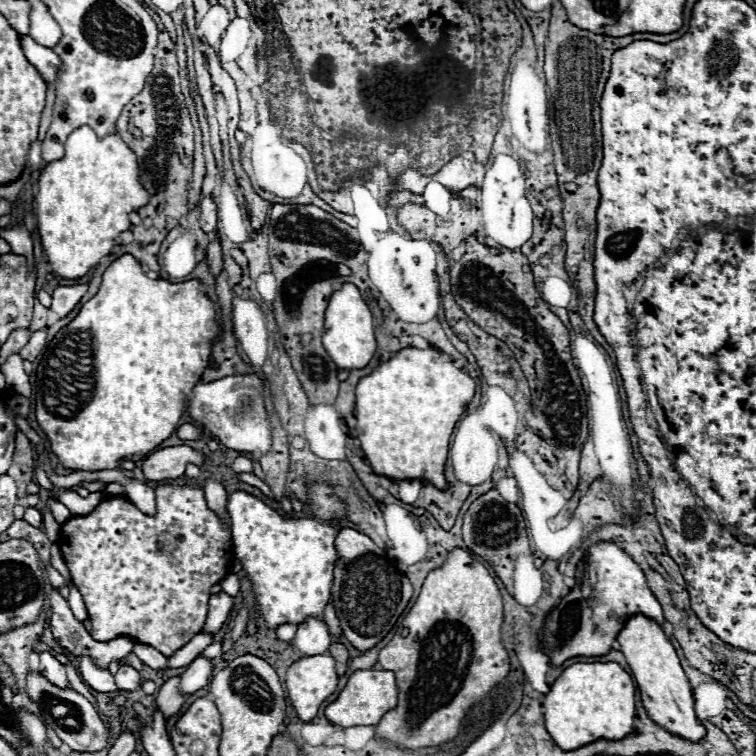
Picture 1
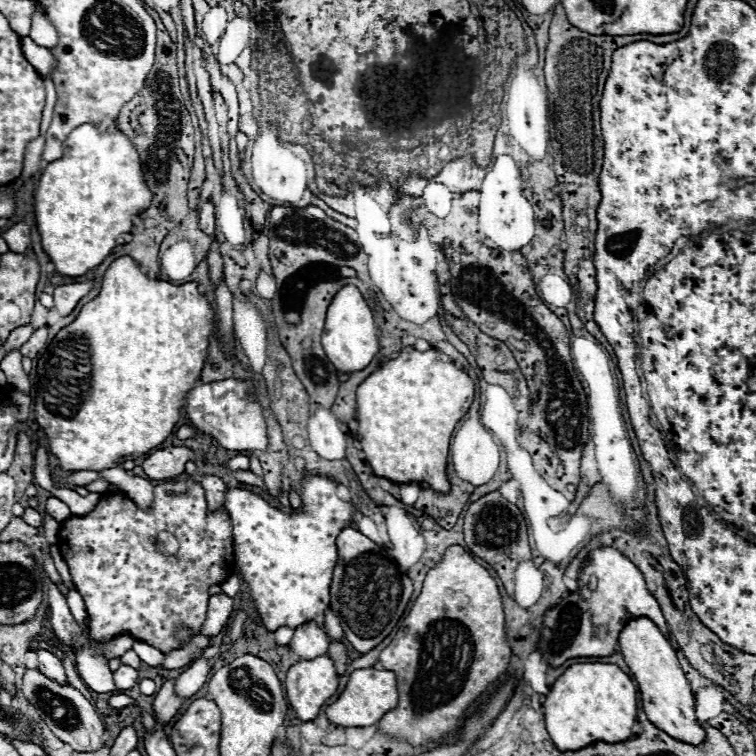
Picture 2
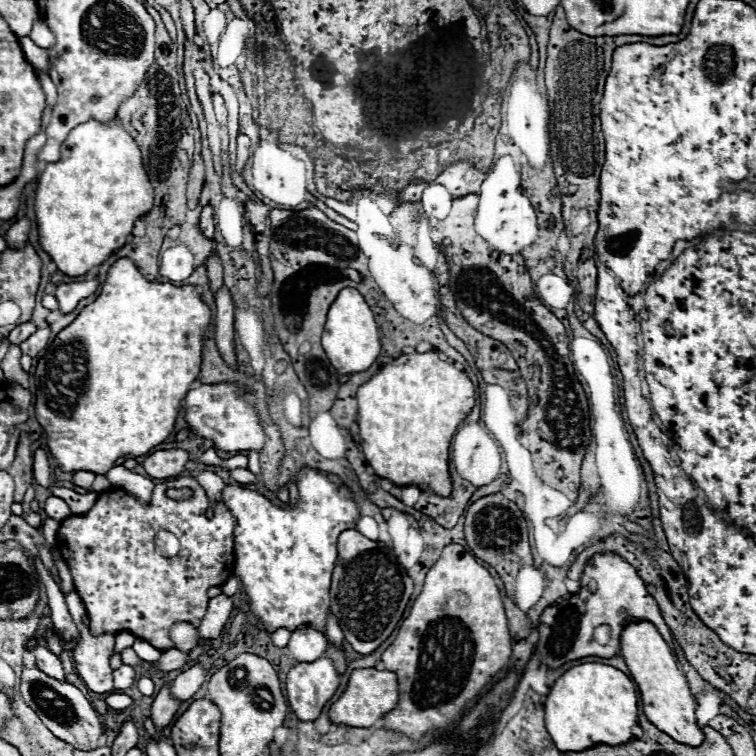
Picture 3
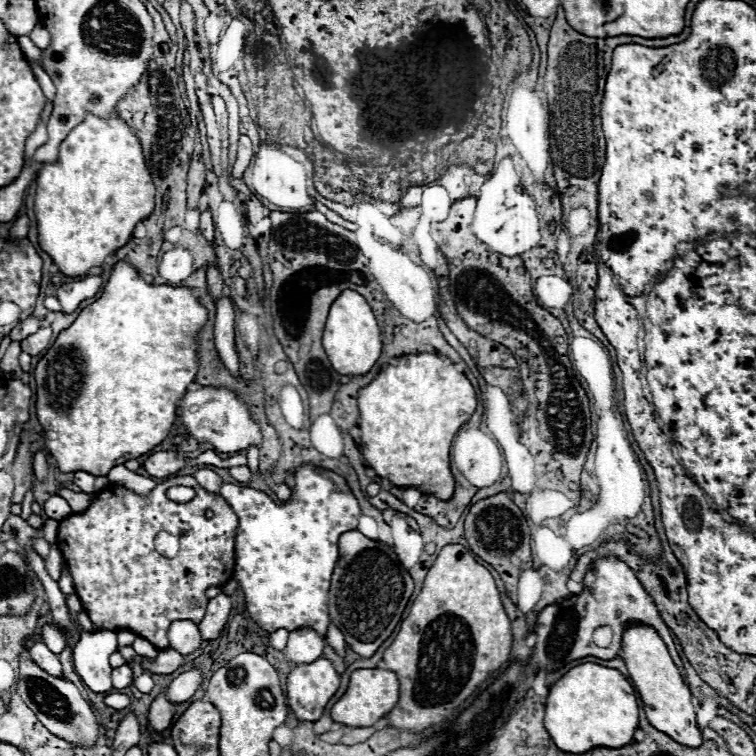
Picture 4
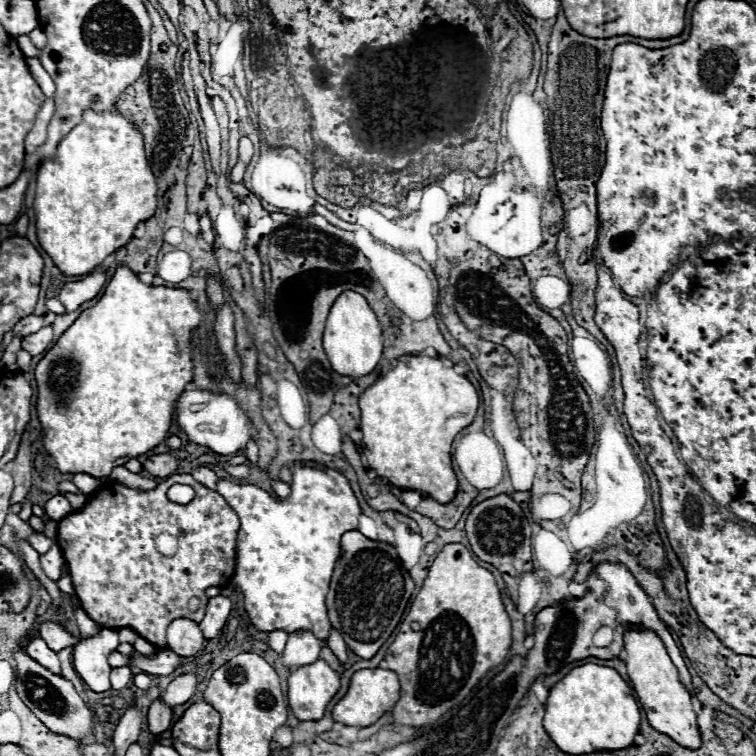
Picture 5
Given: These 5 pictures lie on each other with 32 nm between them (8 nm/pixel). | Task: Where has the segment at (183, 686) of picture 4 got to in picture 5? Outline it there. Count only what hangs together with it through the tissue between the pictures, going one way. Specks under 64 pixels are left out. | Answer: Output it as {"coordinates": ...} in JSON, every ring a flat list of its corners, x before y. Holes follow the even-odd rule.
{"coordinates":[[194,672,182,674,182,676,174,678,174,680,168,684,168,688,166,688,166,692,164,692,162,698,164,698,164,702,166,702,168,706,184,704,186,700,190,700,190,696,194,694,196,686,198,686,198,676,196,676]]}

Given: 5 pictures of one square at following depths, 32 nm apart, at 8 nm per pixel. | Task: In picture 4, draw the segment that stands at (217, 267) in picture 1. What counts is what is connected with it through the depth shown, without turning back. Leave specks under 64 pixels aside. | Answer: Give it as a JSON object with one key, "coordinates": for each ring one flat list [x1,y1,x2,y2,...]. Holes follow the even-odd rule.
{"coordinates":[[208,266,208,290,210,290,210,296,214,300,220,298,222,294,222,288,224,288,224,280,222,280,222,274,220,274,220,266]]}

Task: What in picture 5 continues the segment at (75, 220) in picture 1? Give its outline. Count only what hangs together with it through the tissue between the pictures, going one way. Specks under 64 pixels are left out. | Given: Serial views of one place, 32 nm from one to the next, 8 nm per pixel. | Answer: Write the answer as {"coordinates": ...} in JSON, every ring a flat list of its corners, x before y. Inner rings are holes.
{"coordinates":[[116,108,102,114,86,110,82,122,60,140,56,156,44,160,38,170,34,198,38,242,64,274,88,274,100,266,108,254,128,244,136,226,154,214,156,190,156,178,144,154,142,134]]}

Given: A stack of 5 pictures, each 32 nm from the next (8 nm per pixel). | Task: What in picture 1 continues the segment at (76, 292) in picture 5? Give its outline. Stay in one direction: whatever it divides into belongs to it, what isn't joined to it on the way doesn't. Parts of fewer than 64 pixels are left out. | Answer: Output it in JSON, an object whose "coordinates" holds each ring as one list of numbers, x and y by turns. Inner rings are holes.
{"coordinates":[[76,284,76,286,58,286,52,292,52,306,50,310,56,312,60,318,70,314,74,306,80,302,80,298,86,294,88,286,86,284]]}

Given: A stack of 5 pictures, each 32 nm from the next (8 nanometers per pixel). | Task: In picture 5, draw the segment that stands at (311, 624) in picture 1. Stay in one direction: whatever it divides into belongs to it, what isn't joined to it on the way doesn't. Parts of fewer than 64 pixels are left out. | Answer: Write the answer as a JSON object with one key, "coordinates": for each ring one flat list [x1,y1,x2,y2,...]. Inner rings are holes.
{"coordinates":[[308,630,292,632,286,644,286,650,284,650,284,664,288,668,312,664,318,660,322,648,324,648,324,642,316,638,314,634,310,634]]}

